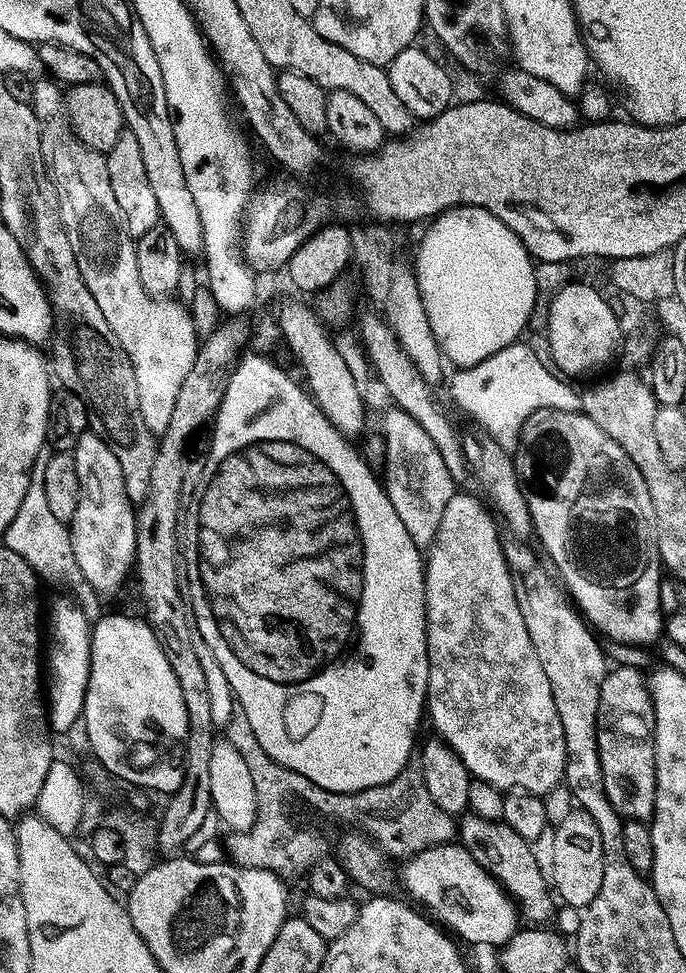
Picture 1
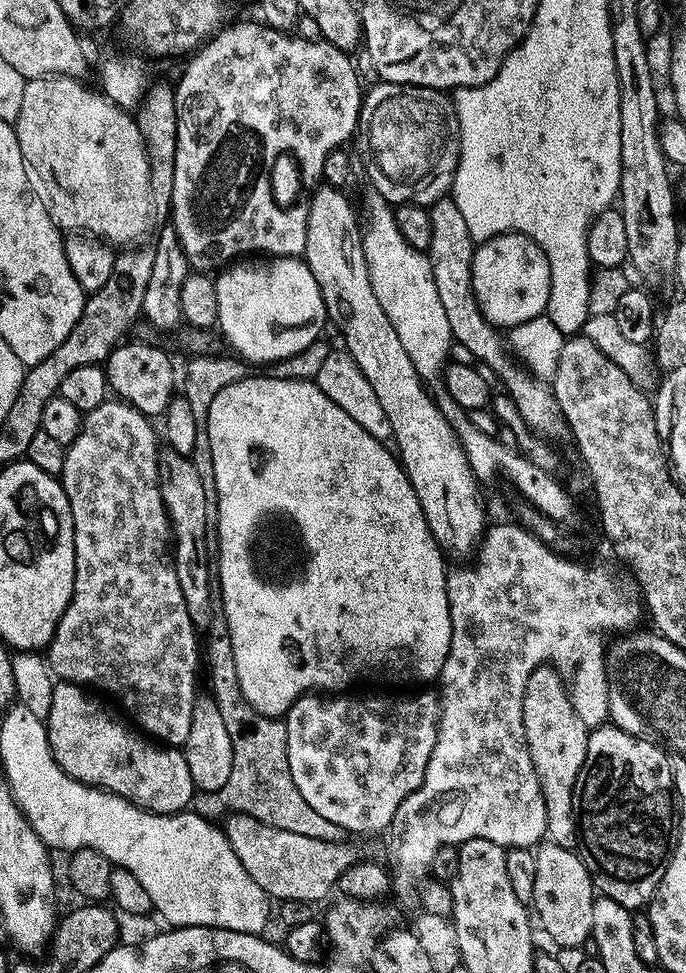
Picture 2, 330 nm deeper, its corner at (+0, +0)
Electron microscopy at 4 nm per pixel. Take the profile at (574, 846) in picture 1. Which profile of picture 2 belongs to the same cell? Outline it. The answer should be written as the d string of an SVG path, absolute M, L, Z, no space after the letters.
M544 842L535 849L536 873L534 874L534 912L540 915L540 924L548 931L548 936L556 944L564 948L576 948L579 944L588 944L592 935L594 922L594 902L598 898L594 891L592 875L588 868L573 849L563 848L553 842Z

